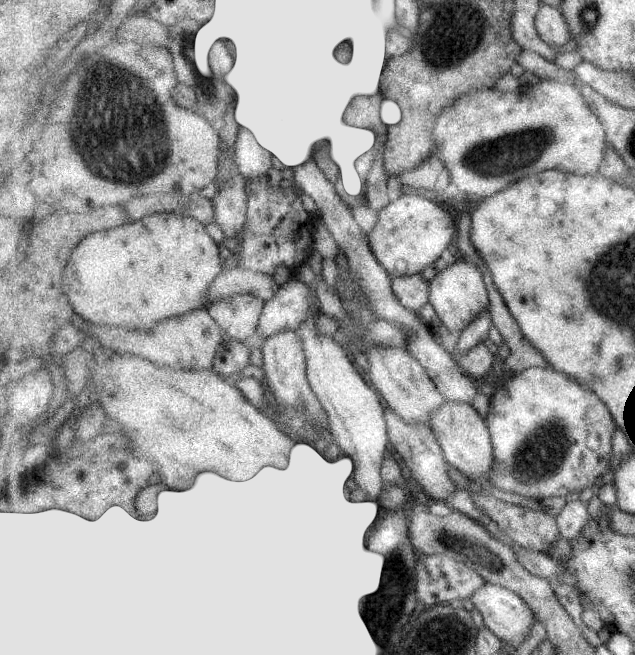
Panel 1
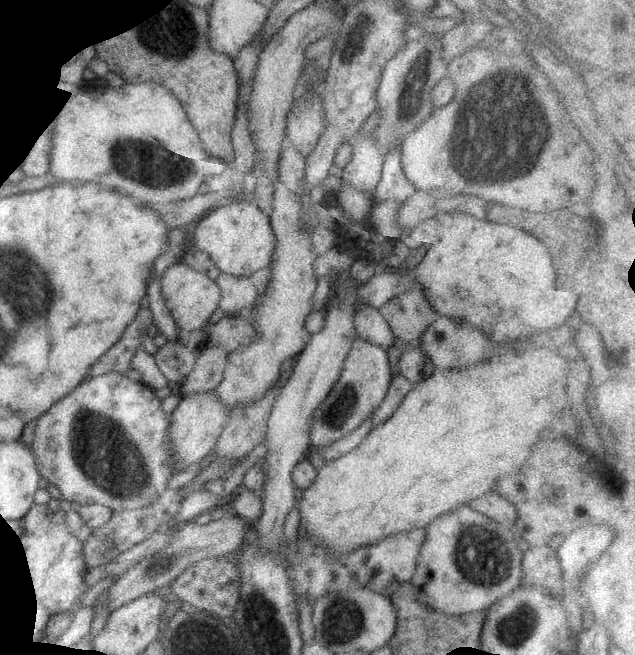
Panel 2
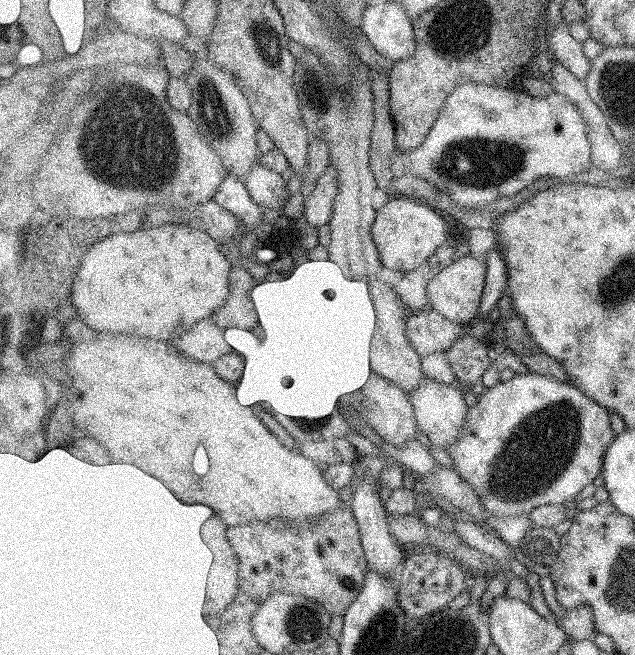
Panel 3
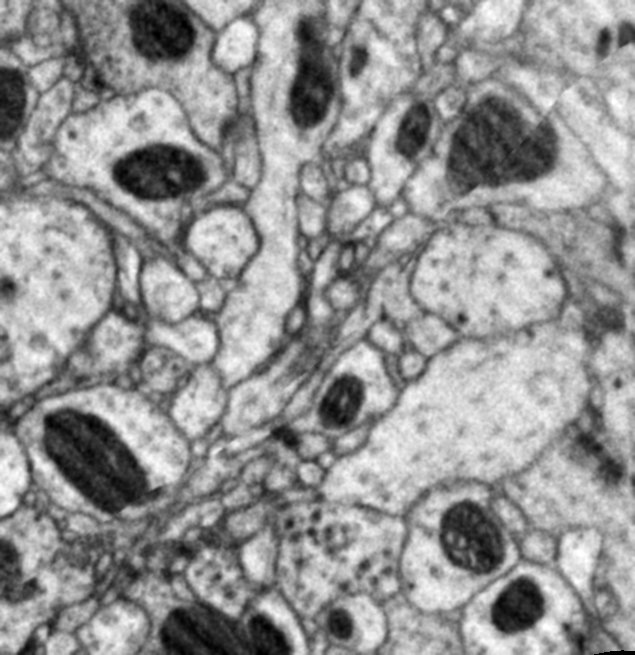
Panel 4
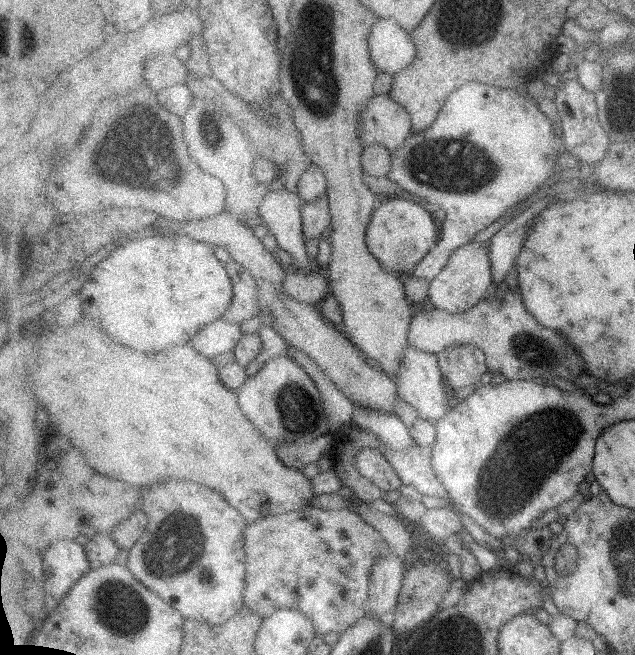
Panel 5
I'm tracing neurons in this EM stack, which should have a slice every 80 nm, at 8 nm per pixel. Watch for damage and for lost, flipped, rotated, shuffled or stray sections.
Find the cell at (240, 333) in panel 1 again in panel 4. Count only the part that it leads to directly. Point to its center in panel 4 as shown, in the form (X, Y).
(396, 303)

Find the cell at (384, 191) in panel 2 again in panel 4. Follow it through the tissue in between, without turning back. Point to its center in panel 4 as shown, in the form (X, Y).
(371, 227)

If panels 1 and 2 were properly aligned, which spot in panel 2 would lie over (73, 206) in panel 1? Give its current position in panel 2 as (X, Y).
(550, 202)

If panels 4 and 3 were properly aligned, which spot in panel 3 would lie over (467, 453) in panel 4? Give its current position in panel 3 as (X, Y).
(174, 460)

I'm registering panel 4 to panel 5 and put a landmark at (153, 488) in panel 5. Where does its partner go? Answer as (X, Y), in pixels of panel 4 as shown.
(488, 481)

